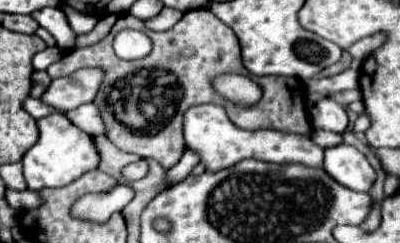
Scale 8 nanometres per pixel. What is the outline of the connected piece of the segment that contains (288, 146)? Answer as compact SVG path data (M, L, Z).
M216 104L194 106L184 114L184 138L186 138L186 146L200 154L208 172L230 168L232 164L246 158L276 162L276 164L298 162L312 168L322 166L322 160L324 160L324 150L318 148L310 140L310 136L286 134L286 132L274 132L274 130L256 130L256 132L240 130L228 120L222 106L216 106Z

